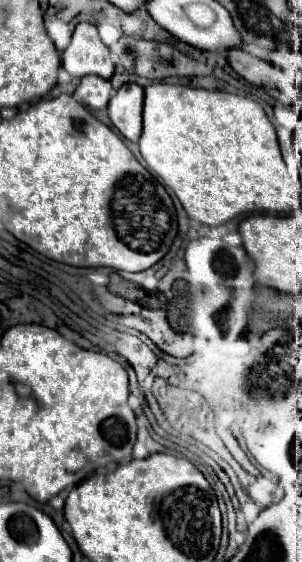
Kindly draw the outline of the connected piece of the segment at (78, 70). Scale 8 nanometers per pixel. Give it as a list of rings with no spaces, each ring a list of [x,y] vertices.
[[[80,22],[76,26],[72,34],[72,42],[62,54],[62,68],[76,78],[96,74],[108,80],[114,74],[110,52],[102,44],[94,24]]]

